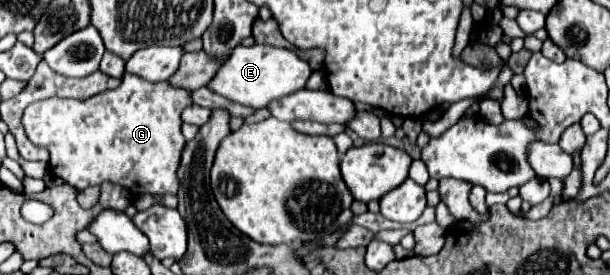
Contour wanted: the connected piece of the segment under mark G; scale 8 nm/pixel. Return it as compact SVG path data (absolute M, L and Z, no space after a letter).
M125 73L117 89L85 101L51 97L29 105L23 113L23 127L33 143L49 149L51 173L77 189L111 181L133 195L177 195L177 169L181 149L185 147L181 113L193 105L189 93L187 89L173 87L169 81L151 83Z

